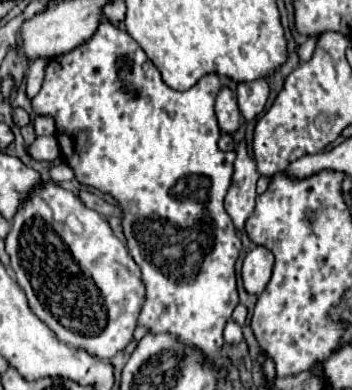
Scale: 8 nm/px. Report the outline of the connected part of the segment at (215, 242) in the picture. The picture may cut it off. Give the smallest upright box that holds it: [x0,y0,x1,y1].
[31,20,241,362]

